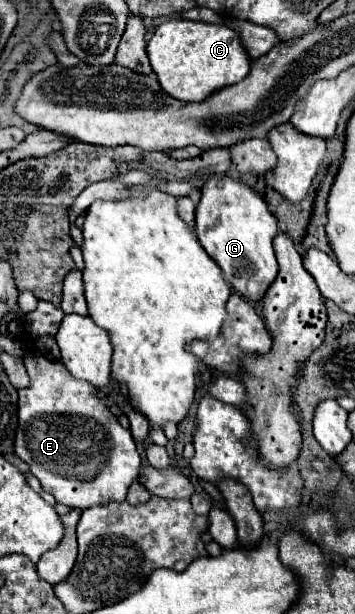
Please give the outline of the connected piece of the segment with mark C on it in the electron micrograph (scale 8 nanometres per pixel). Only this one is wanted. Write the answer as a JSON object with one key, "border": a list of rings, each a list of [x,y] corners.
{"border":[[[169,19],[163,25],[159,25],[147,45],[147,55],[149,55],[153,71],[159,77],[161,89],[169,93],[173,99],[179,99],[185,103],[201,101],[209,97],[213,91],[239,83],[249,73],[249,67],[251,67],[249,55],[245,47],[241,45],[239,33],[235,33],[233,29],[221,23],[203,23],[203,21],[187,21],[187,19]]]}

